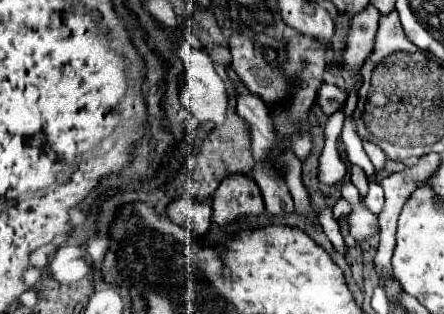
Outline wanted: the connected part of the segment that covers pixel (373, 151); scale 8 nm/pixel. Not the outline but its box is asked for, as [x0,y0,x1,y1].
[364,140,386,172]

